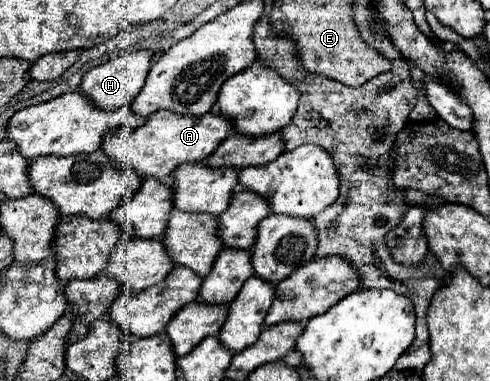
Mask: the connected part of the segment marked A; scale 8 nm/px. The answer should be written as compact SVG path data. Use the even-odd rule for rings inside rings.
M158 110L150 114L148 122L136 130L116 128L106 136L104 152L124 168L134 168L142 178L158 178L164 184L174 184L174 168L190 160L204 160L218 148L218 144L232 132L230 120L220 112L208 112L206 116L176 116L176 112Z

